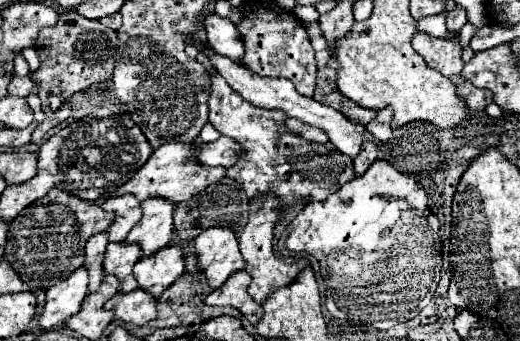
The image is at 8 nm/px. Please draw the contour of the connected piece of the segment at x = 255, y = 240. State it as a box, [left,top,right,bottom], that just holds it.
[238,194,308,304]

